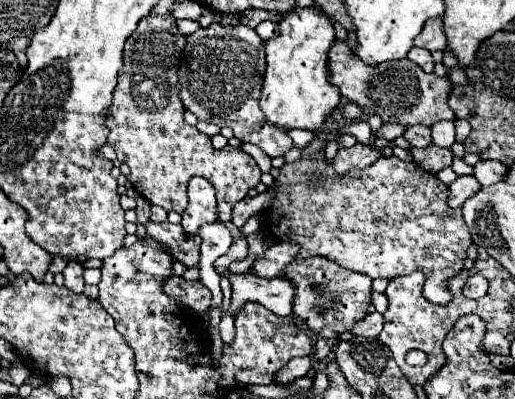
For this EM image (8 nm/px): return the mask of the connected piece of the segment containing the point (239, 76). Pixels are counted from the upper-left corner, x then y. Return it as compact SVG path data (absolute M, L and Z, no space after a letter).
M211 24L195 34L187 36L187 62L181 64L181 100L189 112L199 120L213 122L219 128L229 126L235 136L243 142L251 142L271 158L285 156L293 148L291 138L285 130L269 124L259 108L259 94L265 74L265 50L263 40L255 30L237 24L221 26Z

